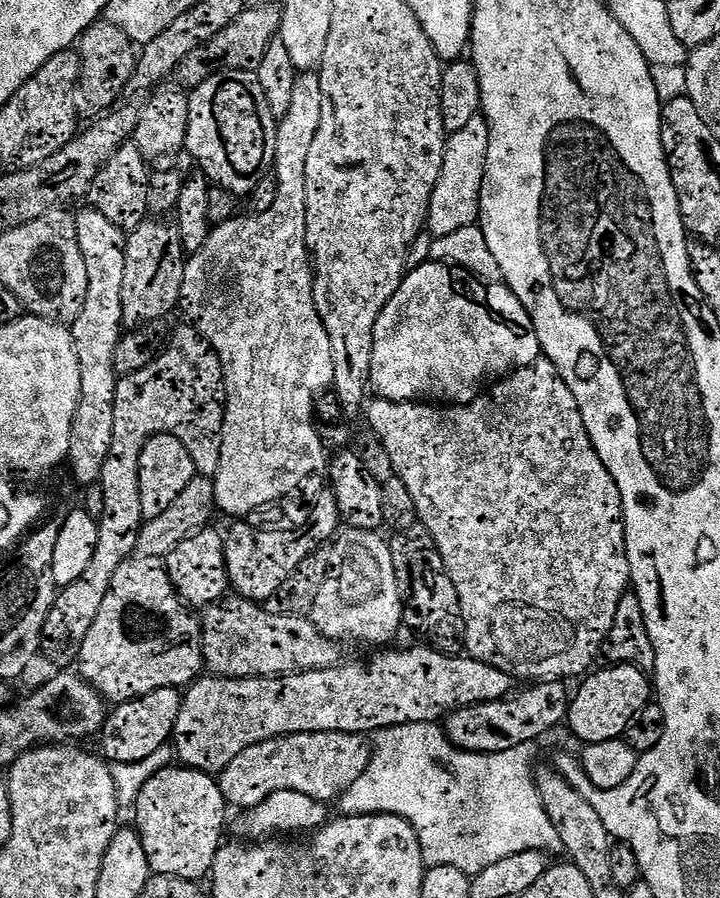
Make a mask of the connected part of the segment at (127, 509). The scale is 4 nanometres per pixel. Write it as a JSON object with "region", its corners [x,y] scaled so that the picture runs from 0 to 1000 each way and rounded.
{"region":[[[271,363],[250,365],[239,374],[233,389],[224,391],[197,412],[179,419],[165,420],[161,429],[161,447],[158,448],[158,488],[153,497],[153,506],[147,510],[147,519],[136,536],[136,543],[144,547],[144,567],[136,570],[139,598],[131,612],[131,621],[125,621],[125,630],[119,630],[119,639],[108,644],[108,648],[97,648],[97,653],[83,655],[75,675],[64,690],[60,716],[67,717],[78,726],[94,726],[110,723],[119,706],[125,706],[125,697],[131,697],[131,688],[136,679],[142,679],[142,670],[153,658],[153,648],[169,630],[172,624],[183,622],[192,608],[194,591],[201,578],[197,572],[197,555],[194,553],[194,507],[203,492],[219,483],[244,486],[264,501],[264,510],[269,510],[274,527],[281,530],[299,531],[303,514],[308,510],[308,474],[311,473],[311,449],[317,440],[311,433],[311,409],[303,394],[292,385],[292,381]]]}

